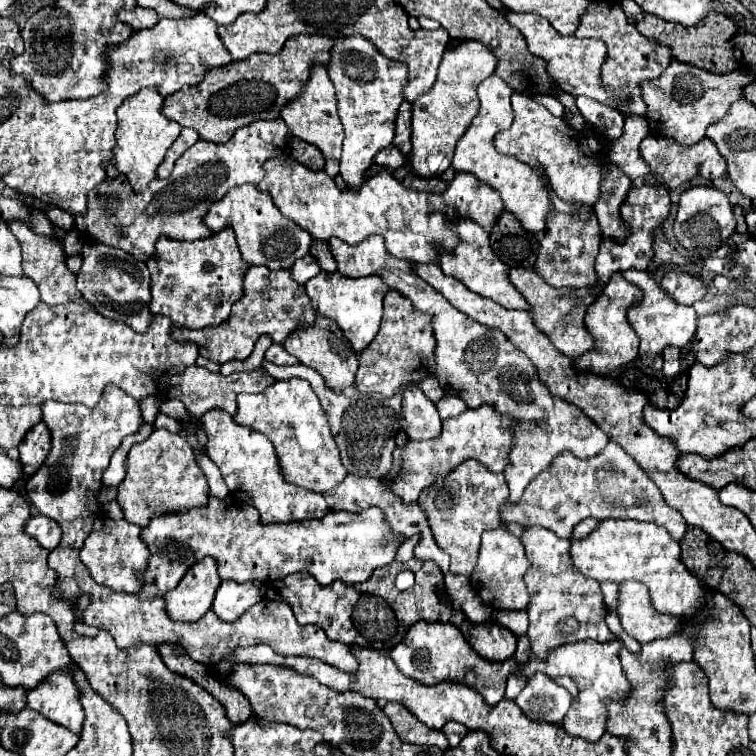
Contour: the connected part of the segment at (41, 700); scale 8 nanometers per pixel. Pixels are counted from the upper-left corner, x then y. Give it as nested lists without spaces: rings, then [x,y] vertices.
[[[70,669],[52,673],[44,683],[28,691],[28,707],[56,725],[68,727],[72,733],[82,731],[84,711]]]

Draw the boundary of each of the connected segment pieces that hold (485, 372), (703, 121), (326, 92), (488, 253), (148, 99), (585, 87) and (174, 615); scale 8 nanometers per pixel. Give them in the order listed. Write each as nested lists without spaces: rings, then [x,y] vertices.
[[[380,235],[366,237],[358,245],[348,245],[340,239],[330,239],[328,243],[342,275],[356,279],[374,273],[382,277],[390,289],[396,289],[408,297],[416,309],[430,315],[436,337],[436,377],[440,387],[448,387],[452,395],[464,399],[468,409],[490,405],[498,415],[516,421],[512,427],[508,467],[504,469],[504,477],[510,489],[508,501],[516,503],[530,479],[540,471],[546,471],[556,455],[572,451],[578,459],[590,459],[608,445],[608,435],[592,419],[582,415],[576,405],[550,395],[550,391],[538,381],[538,373],[530,359],[524,357],[506,339],[504,333],[488,329],[452,307],[442,293],[438,293],[412,271],[410,261],[400,261],[388,255]]]
[[[672,61],[670,67],[660,75],[660,79],[652,79],[640,85],[640,95],[646,103],[646,121],[650,127],[650,135],[666,135],[680,145],[696,145],[710,123],[718,121],[726,115],[728,107],[744,97],[744,87],[754,81],[744,71],[732,71],[714,75],[704,69],[698,69],[690,63]]]
[[[314,63],[310,67],[310,77],[306,83],[302,83],[302,91],[298,97],[288,101],[288,105],[282,107],[280,117],[286,121],[290,133],[306,143],[312,143],[318,147],[326,159],[324,171],[330,177],[336,177],[340,171],[340,155],[342,155],[342,123],[336,113],[336,95],[332,81],[326,73],[326,67],[320,63]]]
[[[456,223],[456,235],[460,235],[460,243],[454,247],[454,251],[448,251],[448,255],[440,255],[440,269],[446,275],[452,275],[462,281],[470,291],[496,301],[504,309],[528,309],[524,297],[508,281],[508,265],[504,265],[492,253],[488,231],[478,223]]]
[[[142,89],[136,95],[124,99],[124,103],[118,107],[114,165],[122,175],[128,177],[128,181],[136,193],[146,189],[148,183],[156,179],[156,169],[164,161],[164,155],[166,155],[170,143],[182,131],[182,127],[176,121],[170,121],[160,113],[162,101],[164,99],[156,93],[156,89]]]
[[[506,13],[506,19],[510,25],[518,27],[520,33],[526,37],[528,51],[540,59],[546,61],[546,71],[552,77],[552,81],[566,93],[578,97],[586,95],[592,97],[604,105],[612,105],[608,93],[600,87],[600,65],[606,59],[606,45],[598,39],[578,39],[574,35],[558,35],[558,31],[540,15],[534,13]]]
[[[202,559],[186,571],[182,581],[164,595],[164,609],[170,619],[176,621],[198,621],[210,607],[220,587],[214,559]]]

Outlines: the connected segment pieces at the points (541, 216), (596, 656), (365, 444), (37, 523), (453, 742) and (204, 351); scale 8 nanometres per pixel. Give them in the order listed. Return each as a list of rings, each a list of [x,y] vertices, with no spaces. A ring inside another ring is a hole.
[[[496,75],[488,77],[486,81],[482,81],[478,85],[480,109],[478,109],[478,115],[472,119],[468,131],[462,135],[462,139],[456,145],[452,167],[456,171],[472,173],[478,179],[482,179],[484,183],[488,183],[490,187],[496,187],[496,191],[500,191],[500,197],[504,199],[504,209],[508,213],[516,215],[516,219],[520,221],[524,231],[528,231],[532,235],[542,235],[546,229],[548,209],[552,207],[552,203],[546,195],[542,177],[530,165],[526,165],[514,157],[500,155],[494,147],[494,135],[502,129],[508,129],[512,125],[512,119],[514,119],[510,95],[512,95],[512,89],[508,87],[508,83],[504,83]]]
[[[580,641],[580,643],[568,643],[568,645],[560,645],[558,649],[554,649],[548,659],[536,659],[530,657],[524,665],[520,665],[514,673],[516,675],[534,675],[536,671],[542,671],[546,675],[560,677],[560,675],[568,675],[576,681],[578,687],[578,699],[574,701],[568,711],[568,715],[562,721],[562,727],[568,735],[574,737],[582,737],[590,743],[600,741],[600,737],[604,735],[604,727],[606,727],[606,709],[602,705],[602,699],[610,697],[610,699],[620,699],[628,693],[628,681],[622,673],[620,661],[618,661],[618,649],[622,647],[622,641],[612,641],[612,643],[596,643],[596,641]]]
[[[264,361],[262,367],[278,381],[282,379],[292,379],[292,377],[300,377],[306,379],[314,393],[318,395],[326,419],[330,423],[330,431],[332,437],[336,441],[336,447],[340,449],[340,459],[342,465],[348,469],[348,473],[352,475],[368,475],[368,477],[376,477],[382,479],[392,465],[392,449],[396,447],[394,437],[400,429],[400,399],[402,395],[394,395],[392,399],[386,399],[382,395],[364,395],[356,389],[352,391],[344,391],[344,393],[336,393],[332,389],[328,389],[324,385],[324,379],[310,367],[306,365],[290,365],[290,367],[278,367],[274,363]]]
[[[34,513],[28,523],[24,525],[24,531],[28,531],[28,535],[32,535],[34,539],[40,541],[42,547],[46,547],[48,551],[52,551],[58,541],[60,541],[60,527],[54,519],[48,519],[46,515],[40,515],[40,513]]]
[[[452,721],[452,723],[446,723],[442,731],[444,731],[444,735],[446,735],[450,747],[458,747],[458,743],[462,741],[462,737],[468,733],[468,729],[466,729],[464,725],[454,723],[454,721]]]
[[[248,267],[244,275],[244,295],[240,301],[232,305],[230,317],[218,327],[204,327],[204,329],[186,329],[172,325],[170,335],[182,343],[196,343],[200,347],[200,355],[208,357],[218,365],[226,361],[244,361],[250,357],[256,339],[262,333],[268,333],[274,343],[284,343],[288,335],[296,329],[310,327],[316,321],[316,311],[312,301],[308,299],[302,285],[292,281],[290,271],[270,271],[268,267]]]

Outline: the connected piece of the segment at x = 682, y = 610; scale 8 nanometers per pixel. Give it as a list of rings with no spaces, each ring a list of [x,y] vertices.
[[[604,519],[584,539],[572,539],[570,557],[574,567],[596,581],[614,581],[618,585],[626,581],[640,581],[648,587],[652,607],[658,613],[688,615],[700,601],[704,587],[680,561],[680,545],[654,523]]]

